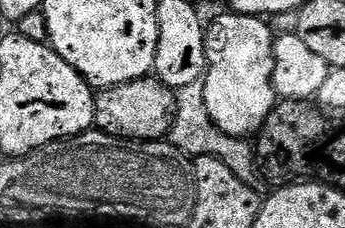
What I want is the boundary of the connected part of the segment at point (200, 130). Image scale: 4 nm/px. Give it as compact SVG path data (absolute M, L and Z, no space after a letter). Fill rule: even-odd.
M199 82L194 85L182 86L177 88L175 92L175 119L174 125L171 126L171 129L167 133L167 142L179 151L180 154L192 159L198 156L216 157L260 198L267 198L270 193L270 185L259 171L255 158L255 150L250 148L245 140L230 138L228 134L222 134L221 131L214 126L206 110L205 89L203 84Z

